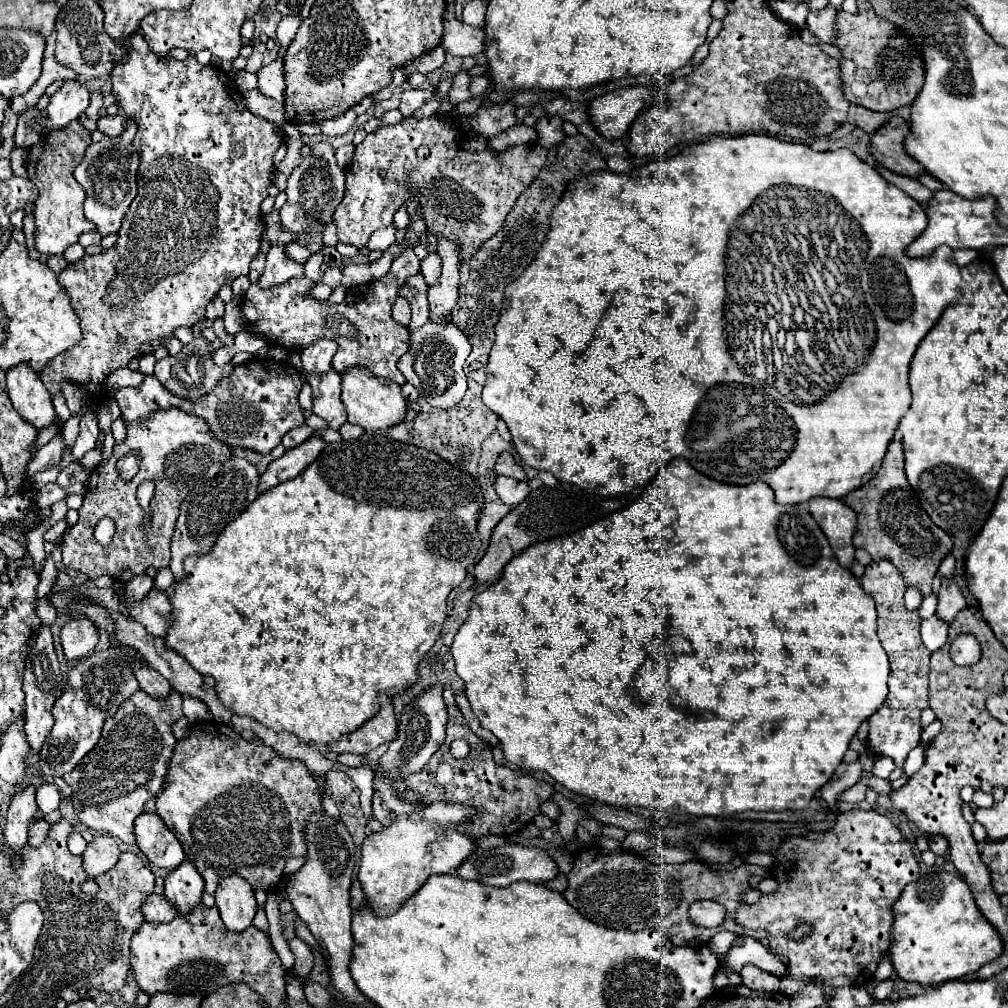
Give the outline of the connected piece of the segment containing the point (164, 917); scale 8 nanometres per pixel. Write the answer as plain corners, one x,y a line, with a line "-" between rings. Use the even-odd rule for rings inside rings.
148,895
146,903
142,905
142,913
146,921
160,921
160,923
168,923
176,917
176,909
172,907
172,903
168,903
168,899
164,895

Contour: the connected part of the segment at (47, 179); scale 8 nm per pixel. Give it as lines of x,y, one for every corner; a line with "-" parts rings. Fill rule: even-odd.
72,121
66,129
52,131
50,135
44,137
44,143
38,143
28,151
28,177
38,187
40,193
34,205
34,217
36,217
34,243
36,249
44,255
62,255
64,249
76,243
82,233
96,229
84,217
82,211
86,193
72,177
72,171
82,161
84,149
88,145
90,145
90,131
84,129
78,121

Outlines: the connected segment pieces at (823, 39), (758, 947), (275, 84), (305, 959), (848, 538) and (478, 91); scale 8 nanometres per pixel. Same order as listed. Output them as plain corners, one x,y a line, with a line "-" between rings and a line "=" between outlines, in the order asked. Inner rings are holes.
826,7
826,9
820,9
820,11
812,11
808,15
806,27
816,35
816,39
820,43
832,43
834,35
836,35
834,21
836,21
836,9
=
752,937
736,939
736,943
730,949
730,953
720,961
722,967
730,967
734,971
740,971
748,963
760,967
762,971
778,975
780,979
788,975
788,969
782,963
782,959
776,957
774,953
770,953
760,941
756,941
=
276,59
274,63
258,71
258,89
264,95
284,103
284,61
282,59
=
298,937
290,939
288,945
290,945
290,951
294,953
294,957
296,957
297,953
297,961
295,961
292,971
300,980
304,980
314,966
313,951
=
810,499
810,513
826,533
842,567
854,563
852,535
856,529
856,513
842,499
=
488,75
472,77
472,81
470,81
470,87
472,87
472,95
476,95
476,97
482,97
482,95
484,95
484,91
488,89
488,85
490,85
490,77
488,77

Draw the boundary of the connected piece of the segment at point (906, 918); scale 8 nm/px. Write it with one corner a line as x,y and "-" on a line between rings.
936,873
908,883
892,909
890,959
902,981
940,985
978,971
1002,953
998,931
980,915
970,887
958,875

